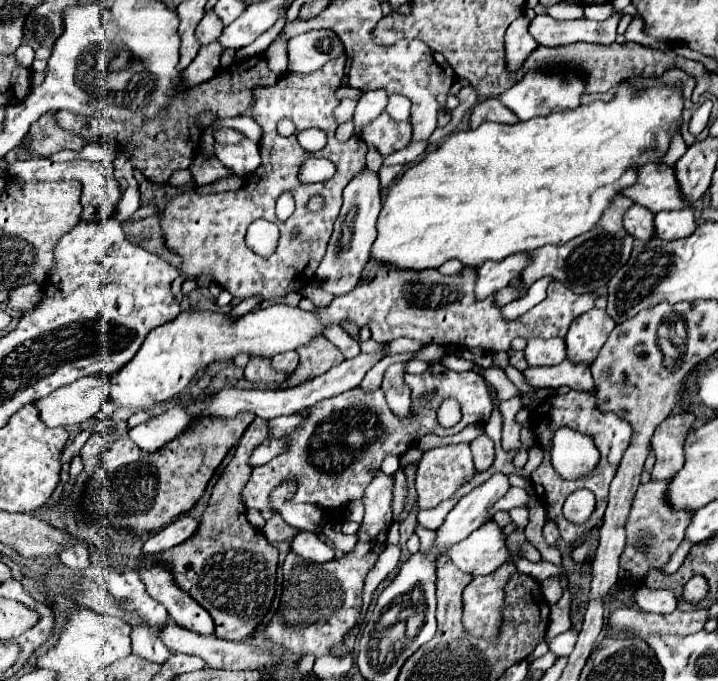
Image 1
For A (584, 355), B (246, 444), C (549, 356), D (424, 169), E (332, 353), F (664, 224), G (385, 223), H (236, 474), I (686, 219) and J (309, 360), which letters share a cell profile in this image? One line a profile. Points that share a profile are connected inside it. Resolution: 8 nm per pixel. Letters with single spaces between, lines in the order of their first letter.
A
B H
C
D G
E J
F I

